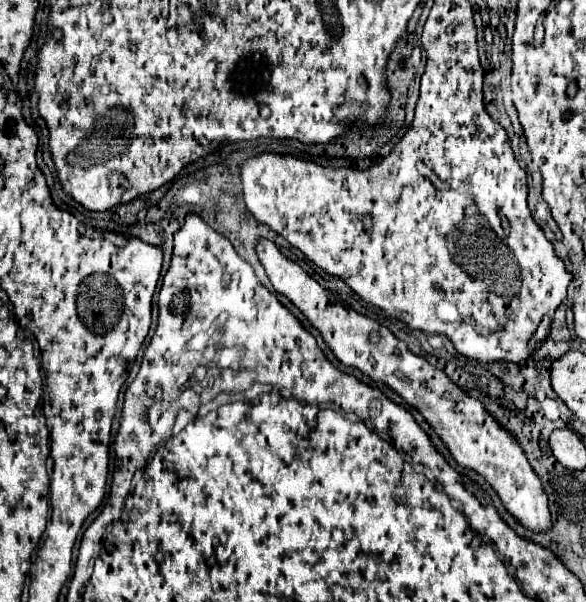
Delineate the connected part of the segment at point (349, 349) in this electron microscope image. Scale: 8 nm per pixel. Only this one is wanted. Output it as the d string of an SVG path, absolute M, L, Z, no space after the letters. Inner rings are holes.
M259 239L257 257L265 267L265 273L275 291L285 295L307 317L307 321L321 333L327 347L343 365L357 367L373 381L385 383L409 405L413 405L443 439L453 459L461 467L473 469L483 475L499 493L507 511L527 529L547 531L551 527L547 495L543 491L539 475L529 465L519 441L483 407L479 399L469 397L443 371L409 351L409 347L405 347L405 343L397 339L387 327L353 309L345 309L343 305L333 303L329 291L323 289L315 279L311 279L297 263L283 257L273 241Z

